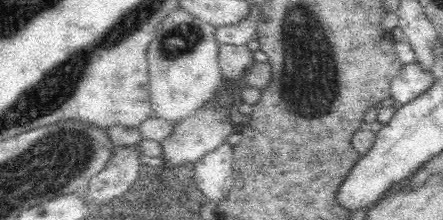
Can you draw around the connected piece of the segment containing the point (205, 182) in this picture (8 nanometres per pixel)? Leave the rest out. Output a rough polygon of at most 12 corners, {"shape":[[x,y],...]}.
{"shape":[[232,143],[193,164],[196,183],[216,204],[235,184]]}

